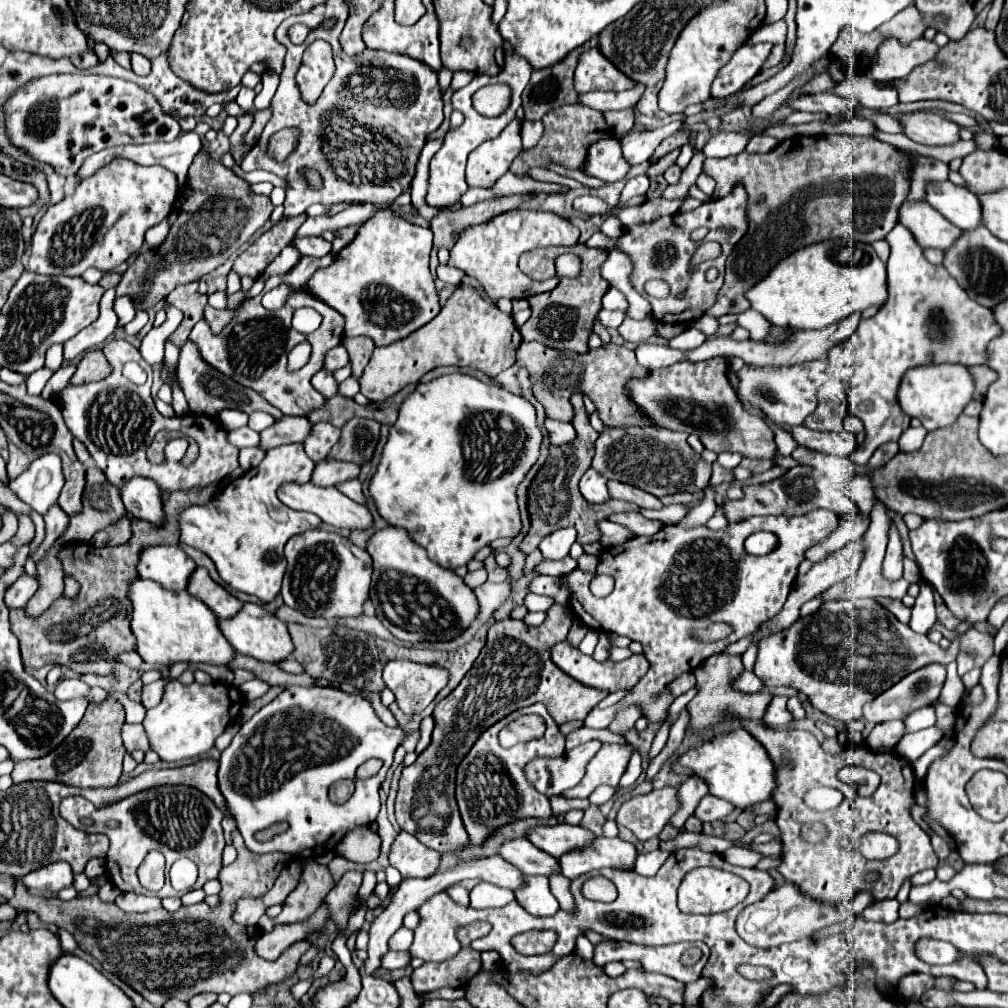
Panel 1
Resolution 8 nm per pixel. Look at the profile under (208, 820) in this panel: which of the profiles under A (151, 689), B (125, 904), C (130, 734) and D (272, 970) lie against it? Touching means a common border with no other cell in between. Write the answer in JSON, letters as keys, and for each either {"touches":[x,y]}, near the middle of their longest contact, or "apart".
{"A":"apart","B":{"touches":[136,893]},"C":"apart","D":{"touches":[222,831]}}

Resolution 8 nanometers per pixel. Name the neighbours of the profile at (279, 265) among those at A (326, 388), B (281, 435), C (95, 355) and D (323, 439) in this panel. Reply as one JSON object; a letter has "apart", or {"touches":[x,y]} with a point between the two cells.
{"A":"apart","B":"apart","C":"apart","D":"apart"}

